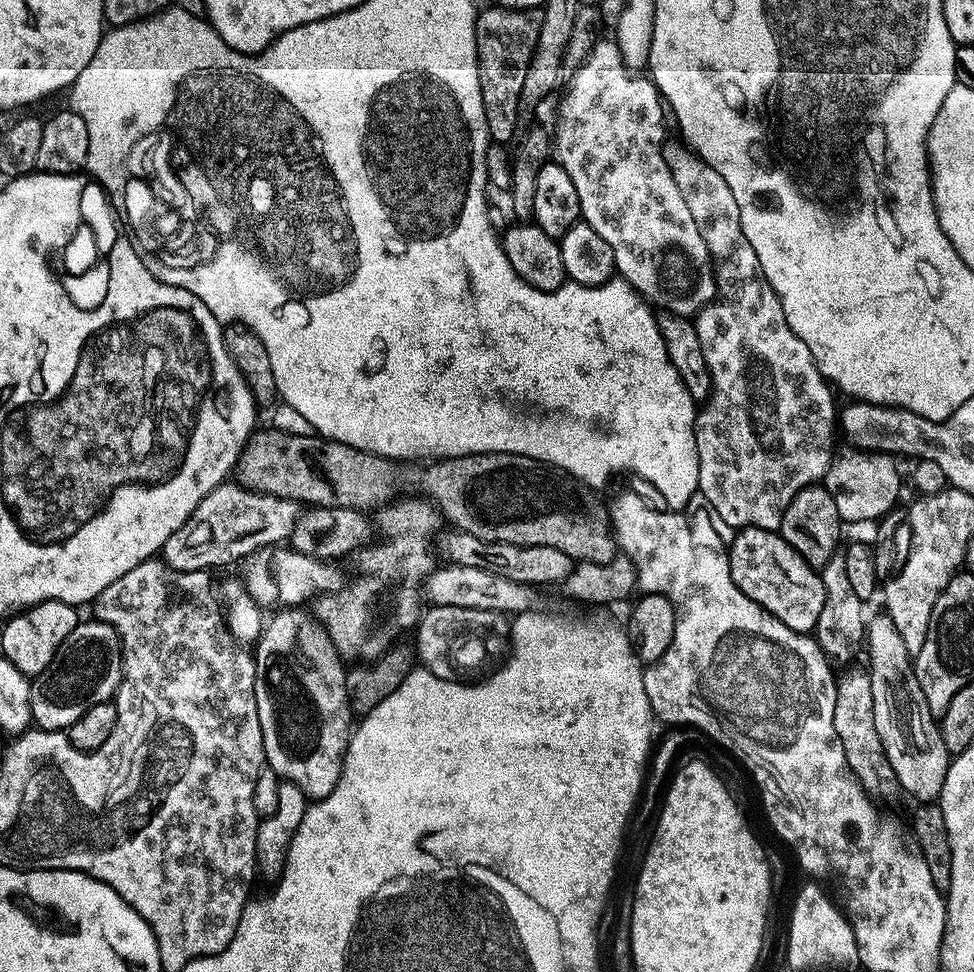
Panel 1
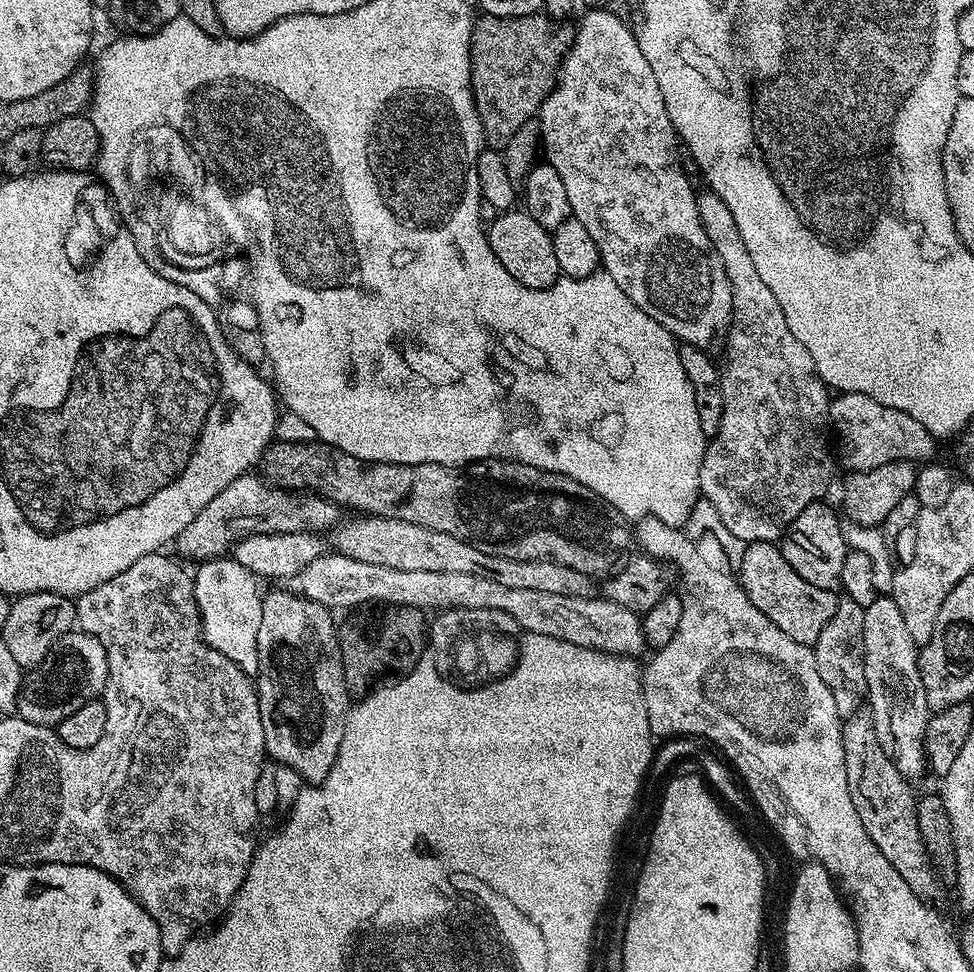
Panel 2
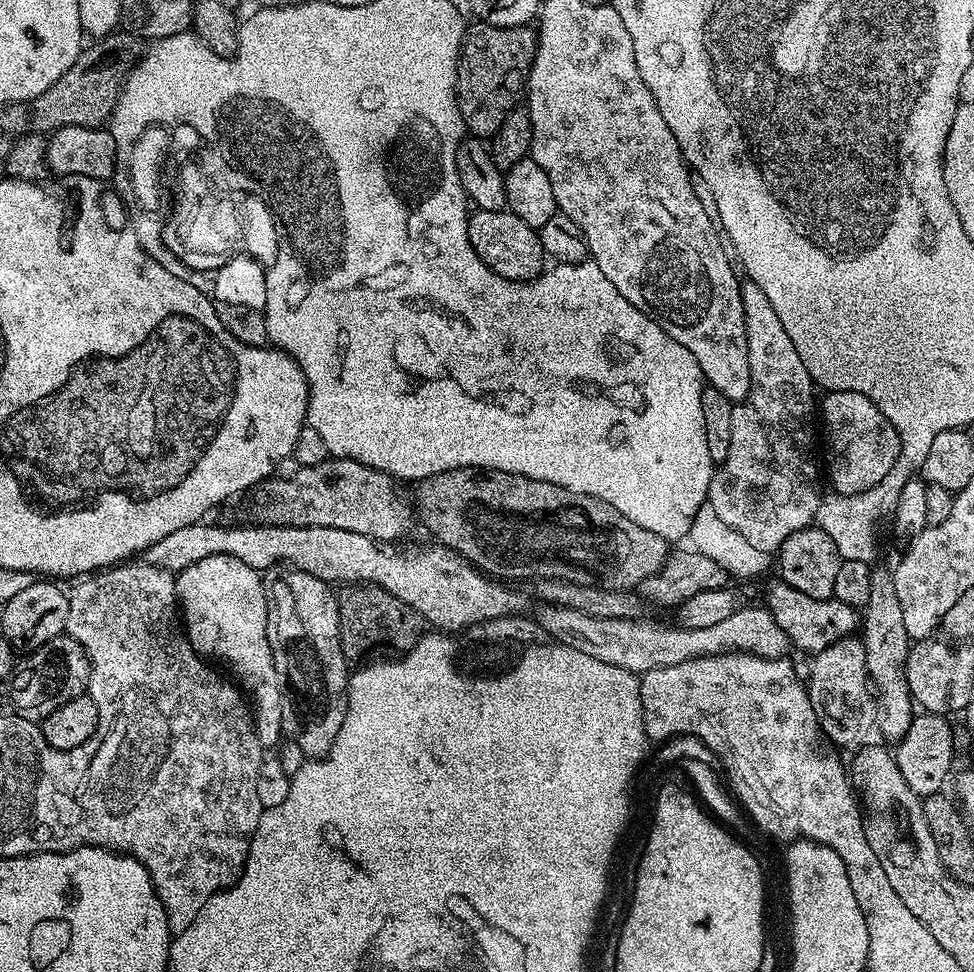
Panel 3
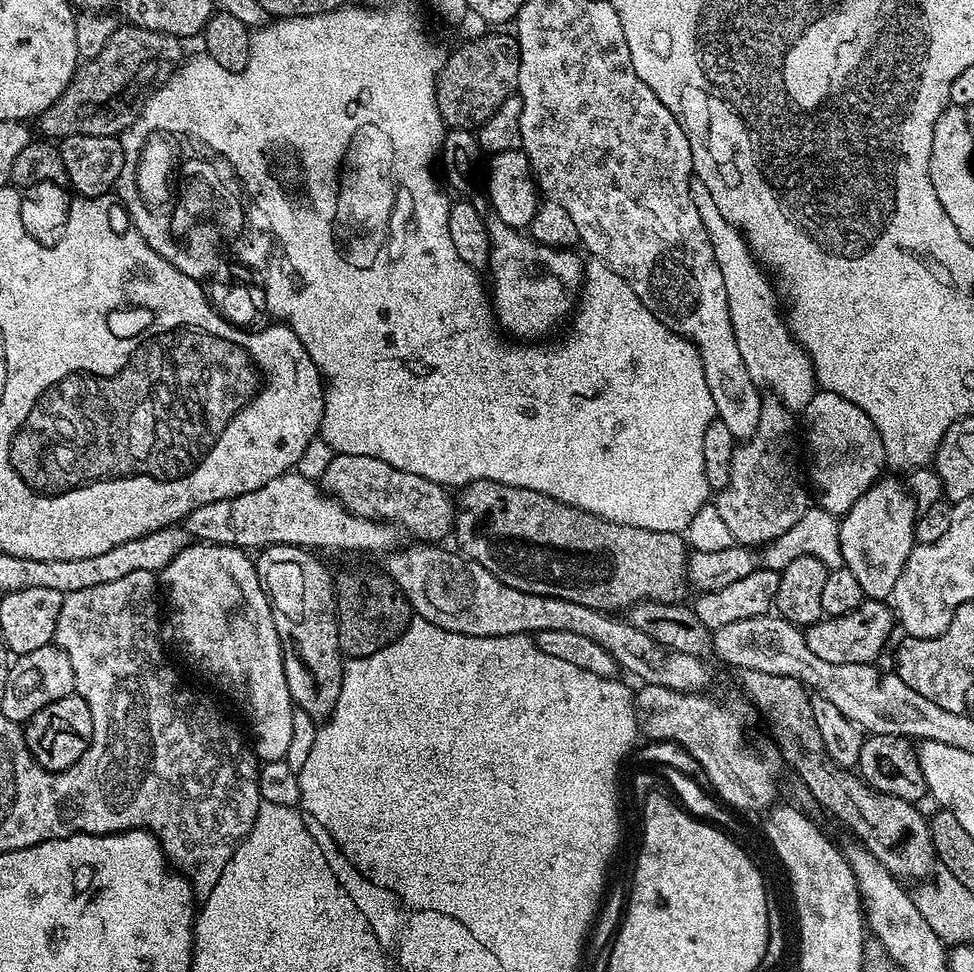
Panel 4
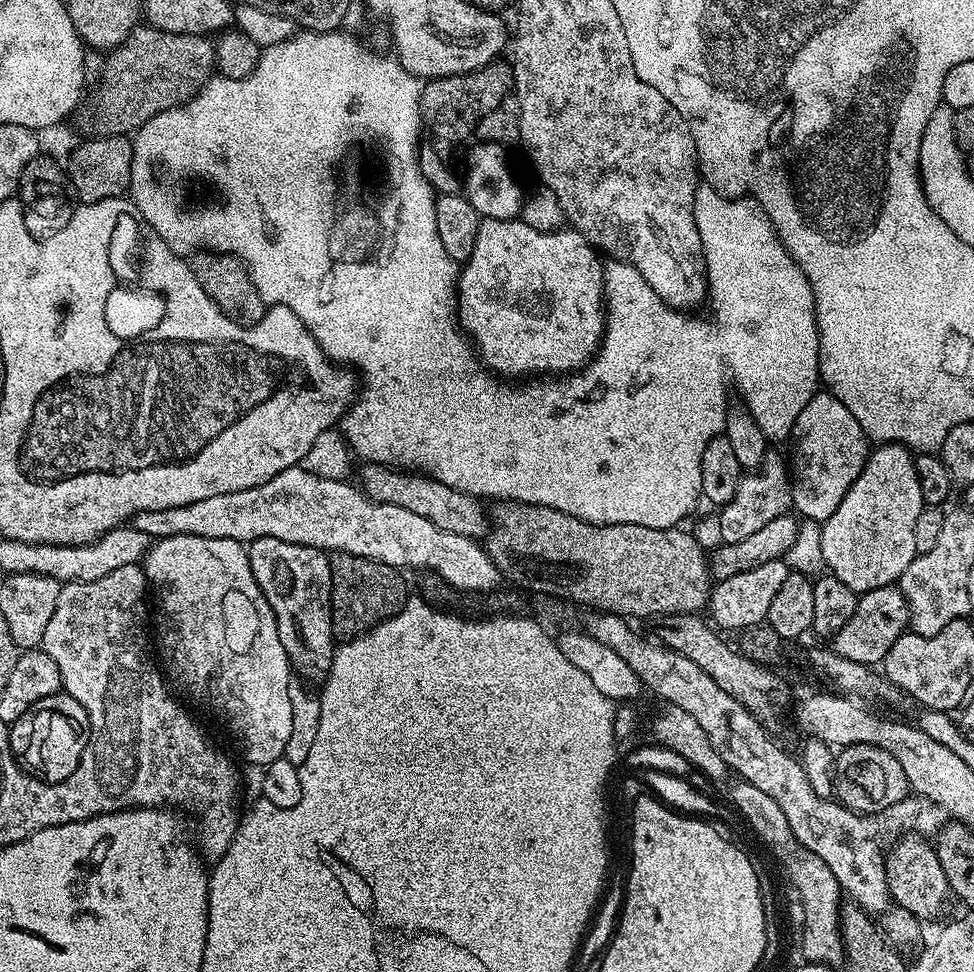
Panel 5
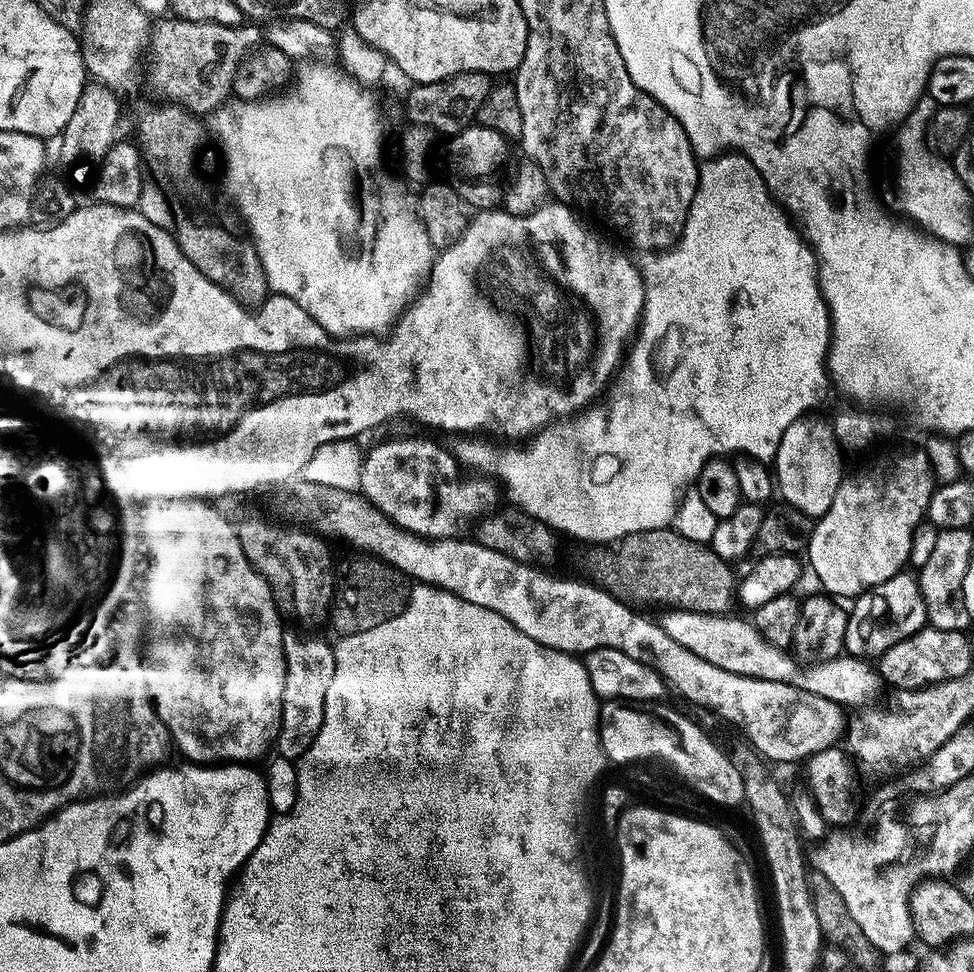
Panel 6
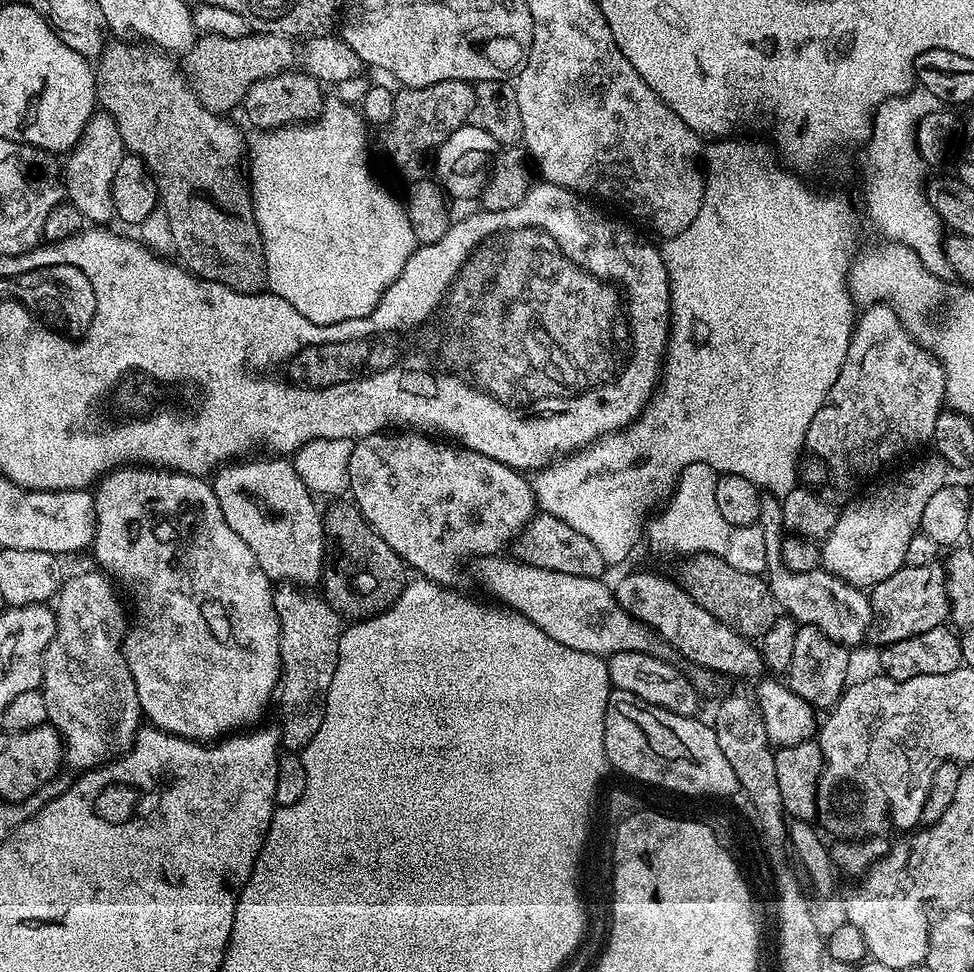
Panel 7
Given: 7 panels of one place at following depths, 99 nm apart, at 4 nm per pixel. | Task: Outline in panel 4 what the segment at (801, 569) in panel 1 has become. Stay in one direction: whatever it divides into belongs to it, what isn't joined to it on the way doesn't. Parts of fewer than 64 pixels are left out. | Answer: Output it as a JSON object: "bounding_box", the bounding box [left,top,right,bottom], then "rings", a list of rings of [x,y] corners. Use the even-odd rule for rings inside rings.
{"bounding_box":[803,598,894,664],"rings":[[[865,598],[857,608],[850,610],[850,614],[829,616],[808,625],[803,629],[804,641],[813,654],[818,654],[818,658],[826,662],[870,664],[879,661],[880,651],[888,644],[892,624],[894,628],[894,612],[885,601]]]}

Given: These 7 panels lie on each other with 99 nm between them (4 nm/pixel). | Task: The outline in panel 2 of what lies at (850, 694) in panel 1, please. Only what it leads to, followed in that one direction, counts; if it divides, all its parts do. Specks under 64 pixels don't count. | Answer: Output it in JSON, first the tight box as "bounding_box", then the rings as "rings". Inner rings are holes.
{"bounding_box":[840,710,942,902],"rings":[[[861,710],[855,716],[847,717],[840,733],[850,798],[858,810],[858,818],[862,818],[862,826],[866,826],[866,834],[870,834],[874,846],[882,850],[882,858],[886,858],[886,862],[890,862],[890,866],[902,874],[915,896],[928,902],[935,901],[936,891],[942,884],[922,842],[916,809],[918,796],[912,793],[913,785],[896,769],[895,762],[886,754],[886,750],[882,750],[882,742],[878,742],[872,717],[867,711]]]}

